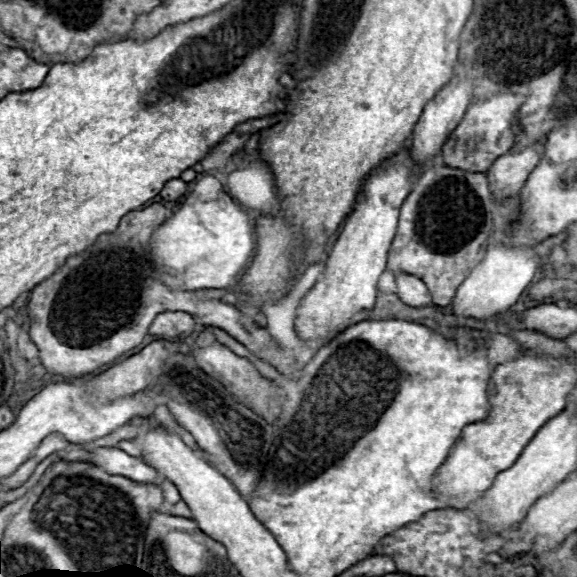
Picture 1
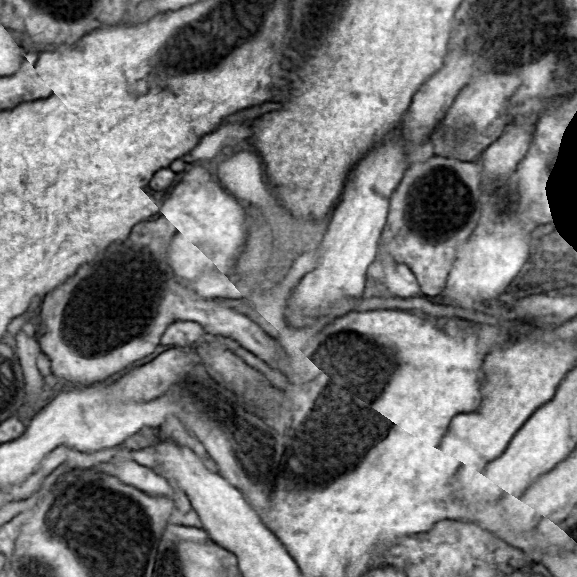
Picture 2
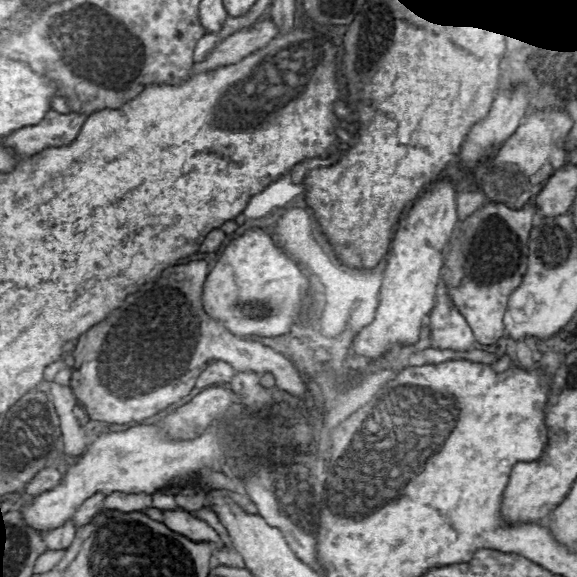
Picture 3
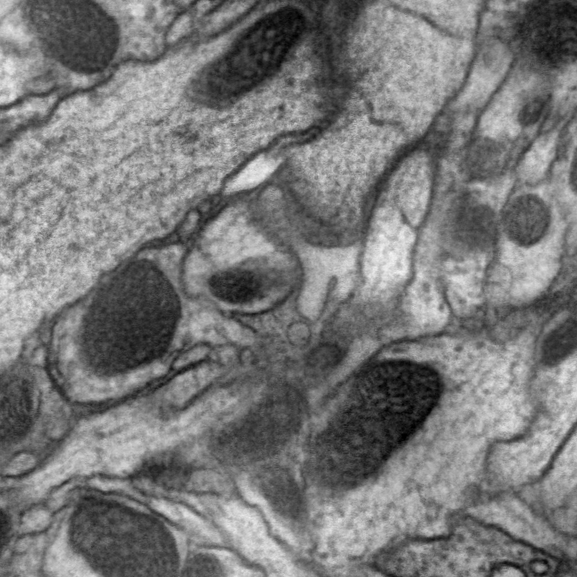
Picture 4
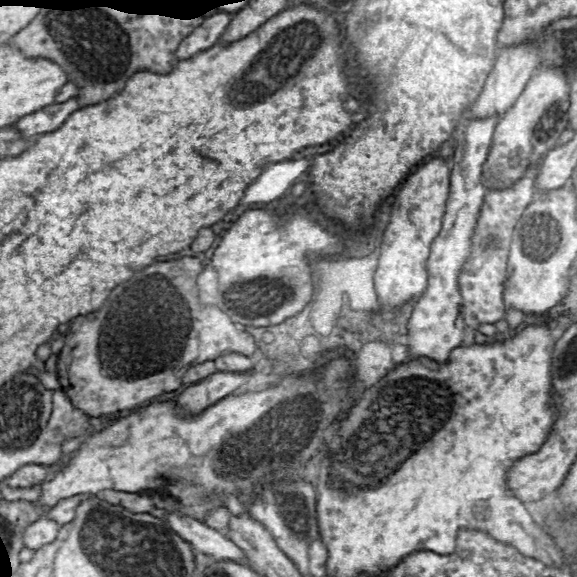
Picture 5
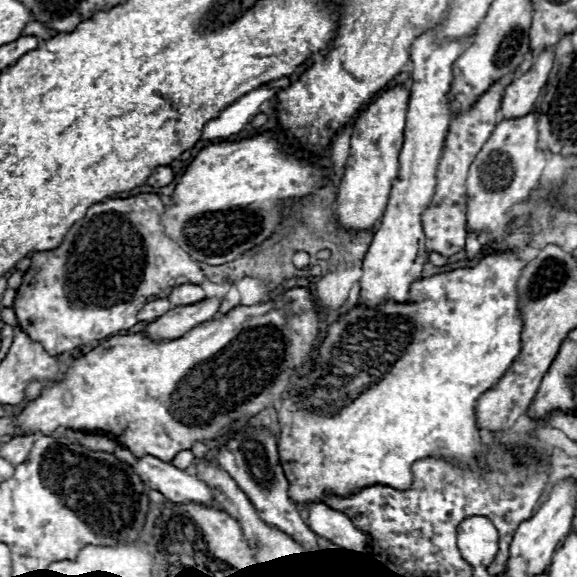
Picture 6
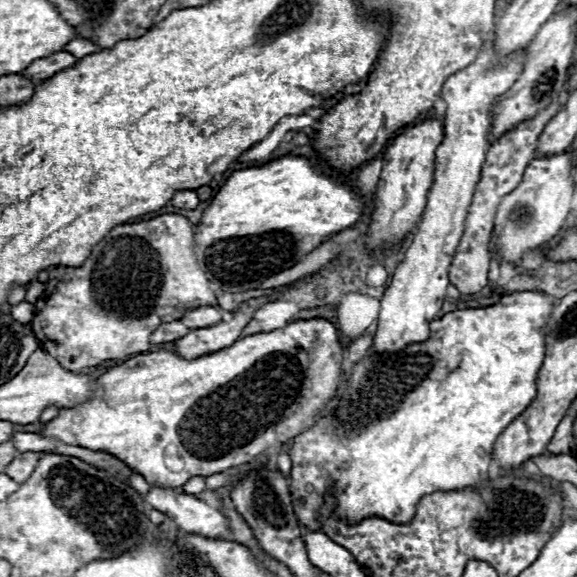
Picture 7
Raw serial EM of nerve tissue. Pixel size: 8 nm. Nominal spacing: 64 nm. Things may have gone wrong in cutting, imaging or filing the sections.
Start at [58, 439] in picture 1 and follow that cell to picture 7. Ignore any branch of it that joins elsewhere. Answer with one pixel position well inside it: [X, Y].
[20, 469]

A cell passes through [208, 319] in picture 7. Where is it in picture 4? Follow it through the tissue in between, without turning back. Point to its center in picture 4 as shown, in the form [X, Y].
[228, 356]

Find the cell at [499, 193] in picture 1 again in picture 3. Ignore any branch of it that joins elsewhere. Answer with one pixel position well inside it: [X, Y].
[556, 199]

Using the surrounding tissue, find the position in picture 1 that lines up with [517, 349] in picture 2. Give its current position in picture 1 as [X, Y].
[528, 359]

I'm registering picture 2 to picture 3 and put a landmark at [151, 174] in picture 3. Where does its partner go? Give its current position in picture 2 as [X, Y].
[103, 110]

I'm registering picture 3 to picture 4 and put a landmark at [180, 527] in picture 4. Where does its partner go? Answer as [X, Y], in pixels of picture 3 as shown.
[200, 547]

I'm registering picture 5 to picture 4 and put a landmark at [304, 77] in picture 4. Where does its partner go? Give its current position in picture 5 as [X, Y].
[319, 91]

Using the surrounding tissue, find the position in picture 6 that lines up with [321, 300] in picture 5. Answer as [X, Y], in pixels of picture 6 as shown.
[279, 236]

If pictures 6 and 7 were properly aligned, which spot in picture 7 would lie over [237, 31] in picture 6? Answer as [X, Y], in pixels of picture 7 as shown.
[271, 61]

